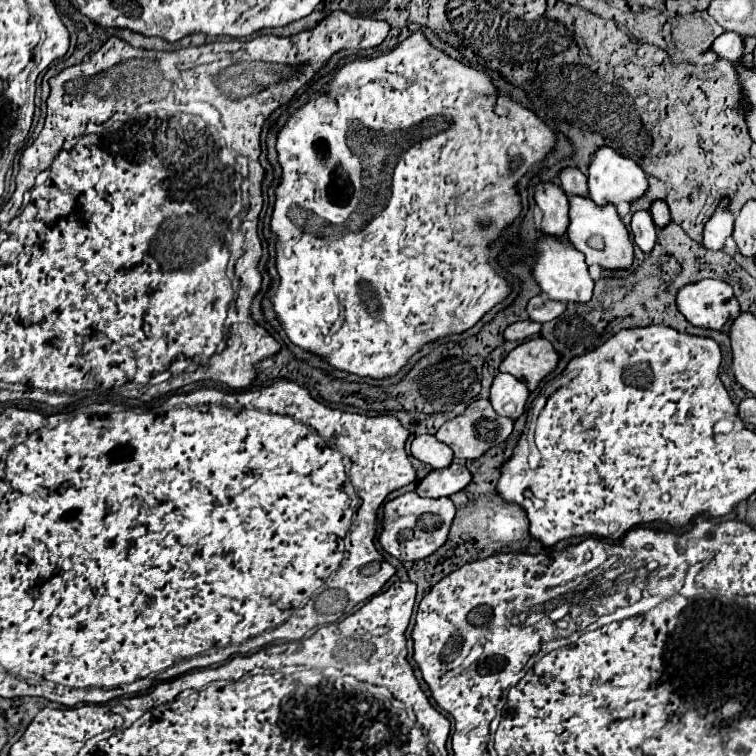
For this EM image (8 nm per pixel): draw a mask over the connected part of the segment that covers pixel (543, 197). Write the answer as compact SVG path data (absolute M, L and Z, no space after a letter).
M538 182L534 186L534 200L544 212L542 230L552 236L566 236L568 228L568 196L552 182Z

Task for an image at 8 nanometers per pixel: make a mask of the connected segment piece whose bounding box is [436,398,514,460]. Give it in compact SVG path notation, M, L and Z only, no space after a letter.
M478 398L476 402L468 404L466 410L464 410L460 416L456 416L456 418L448 420L446 424L442 424L440 430L436 432L436 438L438 438L440 442L448 444L448 446L452 448L452 452L454 452L456 458L474 460L474 458L478 458L478 456L482 456L482 452L486 452L486 448L504 442L504 440L510 436L512 426L514 426L514 422L512 422L510 418L498 416L498 414L492 410L488 398Z

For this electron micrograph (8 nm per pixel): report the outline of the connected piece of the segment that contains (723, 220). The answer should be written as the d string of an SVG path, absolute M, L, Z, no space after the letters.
M722 196L714 214L704 226L704 240L702 240L704 248L720 250L724 246L724 240L732 234L732 226L734 226L734 216L730 212L730 200L728 196Z

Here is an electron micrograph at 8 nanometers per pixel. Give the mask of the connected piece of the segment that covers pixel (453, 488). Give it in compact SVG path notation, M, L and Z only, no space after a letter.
M452 462L446 468L440 470L430 470L416 486L416 494L420 496L430 496L430 498L440 498L440 496L450 496L462 488L466 488L466 484L470 484L472 476L470 472Z

